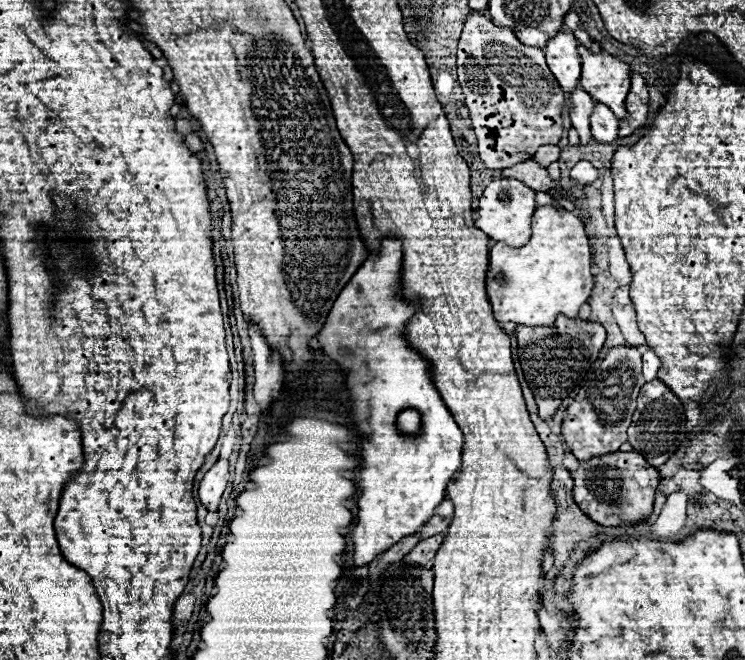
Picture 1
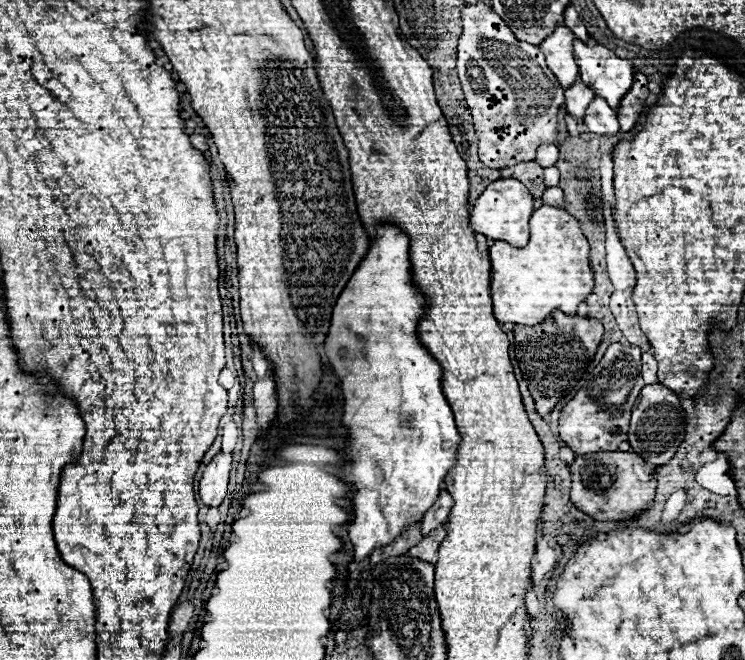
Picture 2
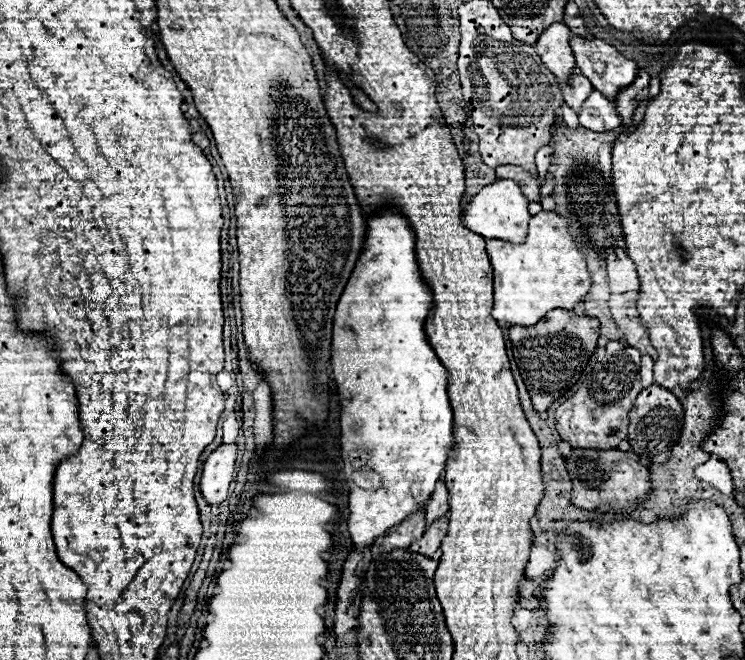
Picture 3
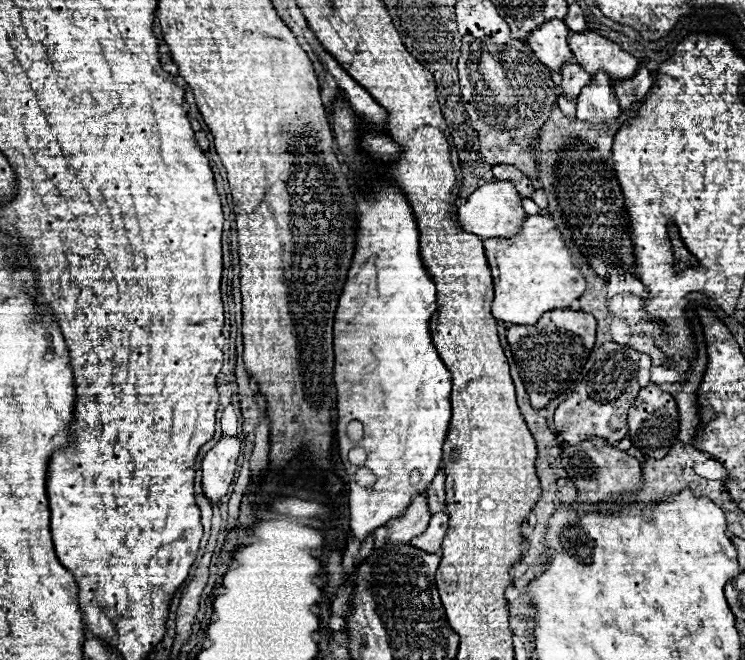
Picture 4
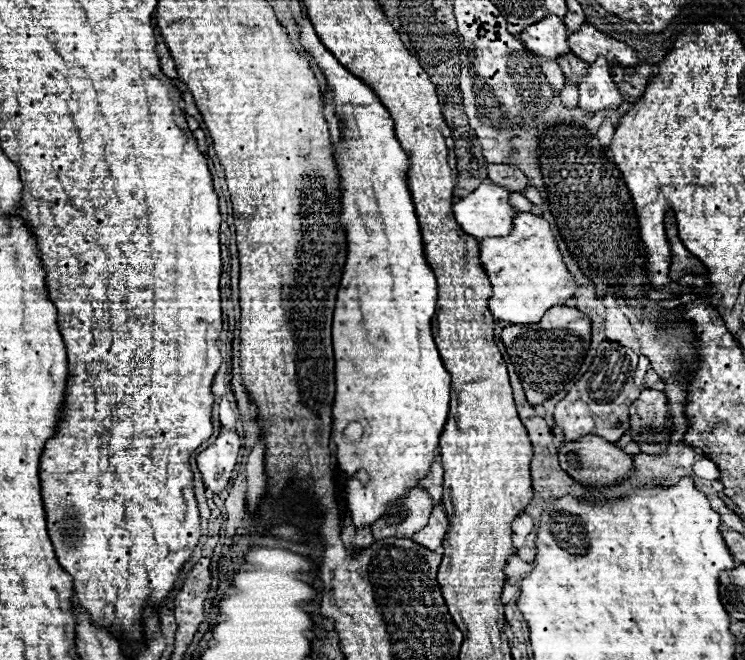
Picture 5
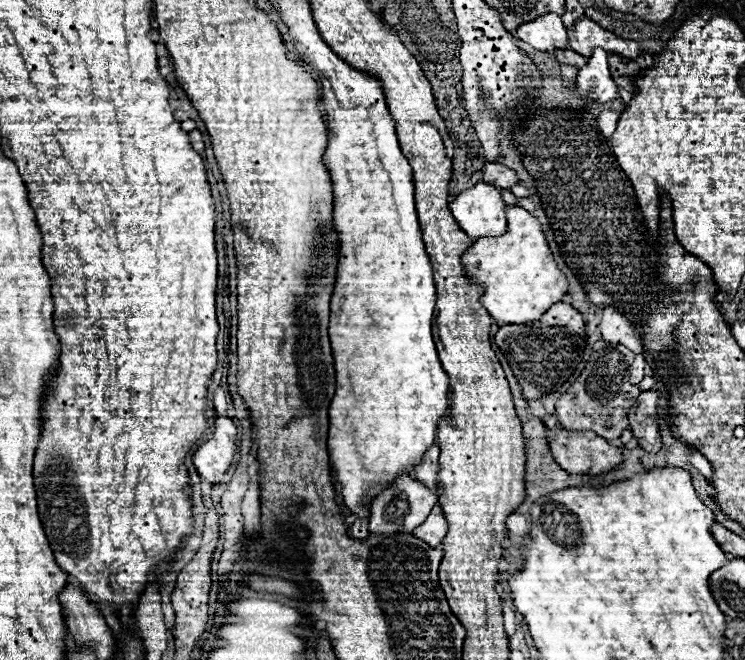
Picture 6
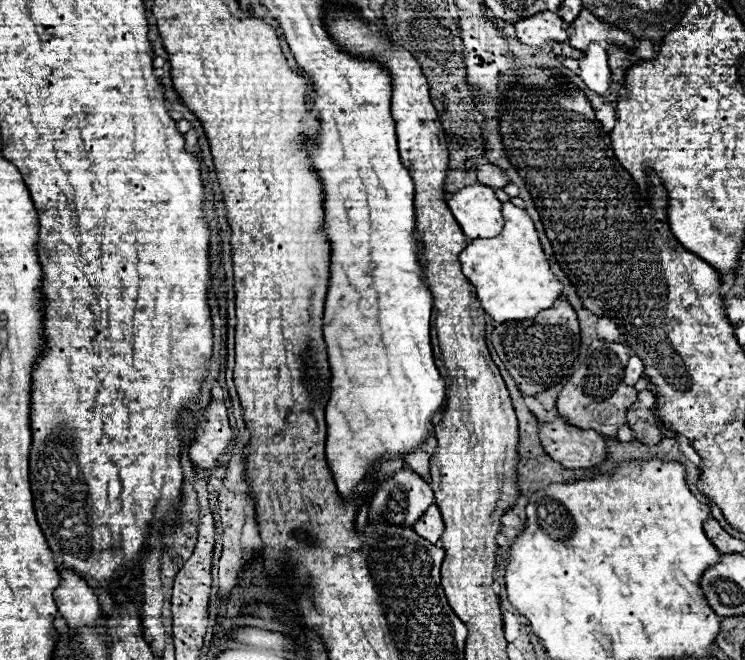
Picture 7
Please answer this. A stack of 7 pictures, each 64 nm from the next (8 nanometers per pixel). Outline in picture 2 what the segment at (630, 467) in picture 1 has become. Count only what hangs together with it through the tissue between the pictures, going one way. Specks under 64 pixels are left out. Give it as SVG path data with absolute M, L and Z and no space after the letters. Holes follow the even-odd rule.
M596 452L576 456L570 466L572 472L572 502L584 514L600 522L634 520L638 514L650 510L656 492L654 468L634 452Z

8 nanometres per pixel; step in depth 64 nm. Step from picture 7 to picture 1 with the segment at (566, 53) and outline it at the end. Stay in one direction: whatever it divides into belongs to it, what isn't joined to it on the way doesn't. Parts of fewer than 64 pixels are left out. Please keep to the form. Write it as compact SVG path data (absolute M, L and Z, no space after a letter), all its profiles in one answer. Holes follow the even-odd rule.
M580 86L570 94L572 102L570 102L570 118L572 118L572 126L578 130L580 134L580 146L588 146L592 140L590 134L590 116L594 110L594 100L592 96L588 96L588 92L580 90Z

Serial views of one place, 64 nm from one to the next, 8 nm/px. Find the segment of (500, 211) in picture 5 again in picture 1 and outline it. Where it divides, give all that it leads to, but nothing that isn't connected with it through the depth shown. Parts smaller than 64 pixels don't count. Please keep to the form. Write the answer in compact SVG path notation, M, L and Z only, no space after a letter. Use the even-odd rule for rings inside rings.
M500 178L490 182L480 198L478 208L480 210L476 218L476 228L486 232L490 240L504 242L506 246L524 246L530 240L530 222L536 210L536 202L534 192L526 188L522 182L514 178Z

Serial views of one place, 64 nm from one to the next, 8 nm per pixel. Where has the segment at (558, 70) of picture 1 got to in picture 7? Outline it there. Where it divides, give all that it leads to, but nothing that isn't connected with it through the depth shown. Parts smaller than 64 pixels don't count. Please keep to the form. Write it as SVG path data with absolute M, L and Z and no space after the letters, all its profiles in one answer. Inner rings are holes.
M540 12L516 22L516 34L522 44L544 48L548 42L564 42L568 38L562 28L562 18L556 12Z

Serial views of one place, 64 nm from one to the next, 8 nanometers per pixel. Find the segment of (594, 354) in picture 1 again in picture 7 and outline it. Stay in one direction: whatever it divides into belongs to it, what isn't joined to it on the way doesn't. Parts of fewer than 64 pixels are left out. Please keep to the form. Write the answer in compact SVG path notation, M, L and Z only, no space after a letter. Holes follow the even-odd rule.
M556 300L552 308L540 312L532 320L496 326L490 342L524 396L536 396L564 382L580 366L580 322L574 308L564 300Z

